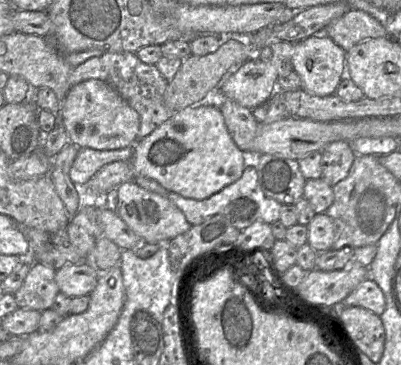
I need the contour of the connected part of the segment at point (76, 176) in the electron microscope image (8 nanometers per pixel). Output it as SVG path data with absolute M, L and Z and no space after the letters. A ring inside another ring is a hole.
M134 145L120 150L94 150L79 148L70 169L69 177L74 185L85 186L103 167L113 162L126 162L134 153Z

